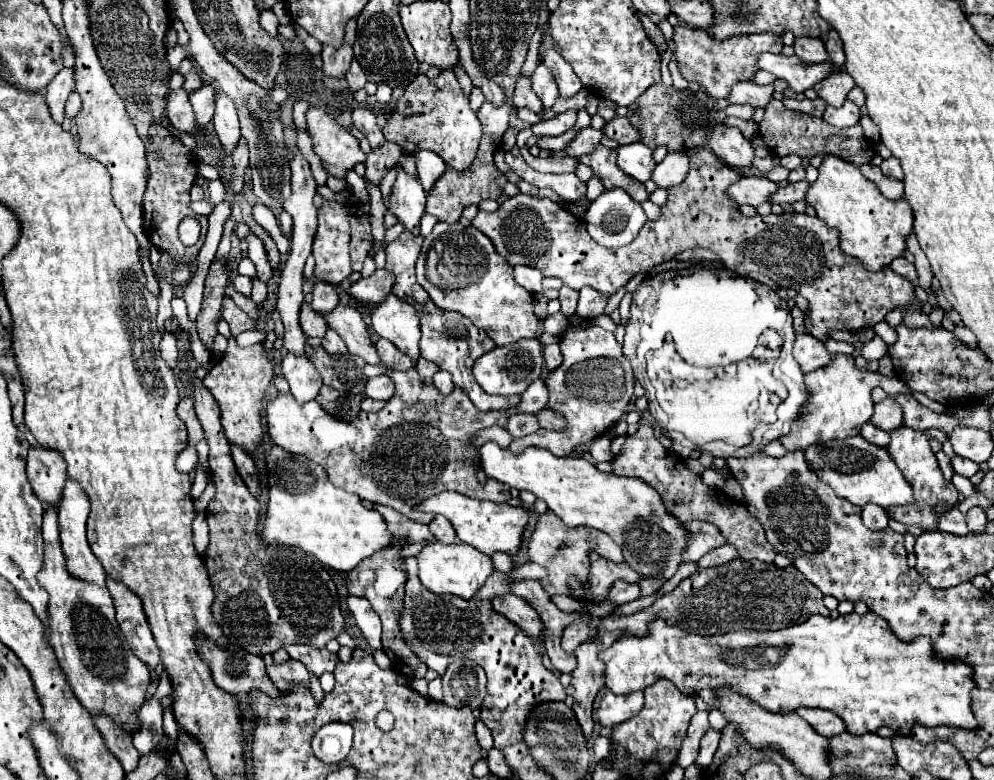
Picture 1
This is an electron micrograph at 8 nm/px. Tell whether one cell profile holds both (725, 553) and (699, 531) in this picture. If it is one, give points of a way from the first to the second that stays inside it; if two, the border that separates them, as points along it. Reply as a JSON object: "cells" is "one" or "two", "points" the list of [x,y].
{"cells":"two","points":[[697,563],[704,554],[726,543]]}

